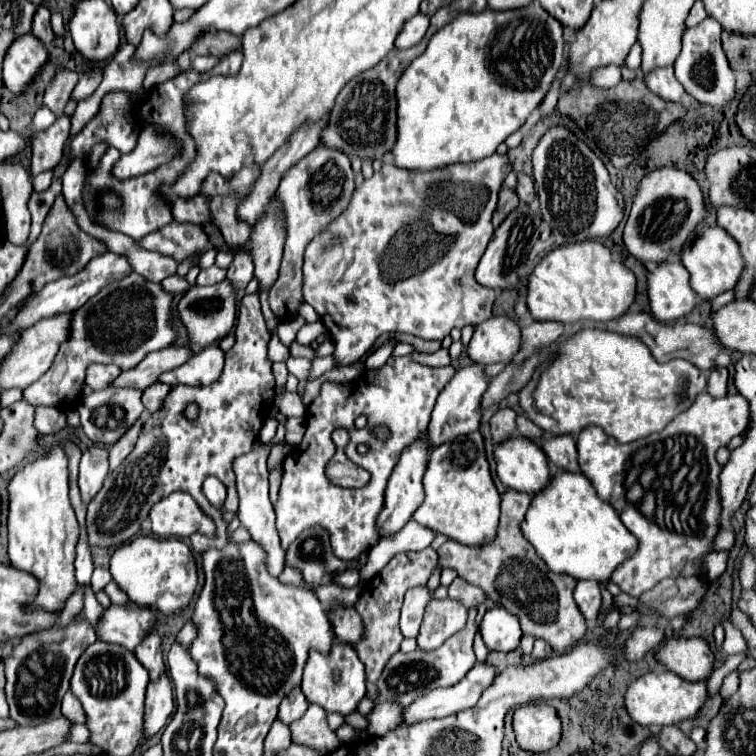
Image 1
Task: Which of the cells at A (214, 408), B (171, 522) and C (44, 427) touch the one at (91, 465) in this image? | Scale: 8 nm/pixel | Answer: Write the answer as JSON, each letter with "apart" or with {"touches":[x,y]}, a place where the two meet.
{"A":{"touches":[99,489]},"B":"apart","C":"apart"}

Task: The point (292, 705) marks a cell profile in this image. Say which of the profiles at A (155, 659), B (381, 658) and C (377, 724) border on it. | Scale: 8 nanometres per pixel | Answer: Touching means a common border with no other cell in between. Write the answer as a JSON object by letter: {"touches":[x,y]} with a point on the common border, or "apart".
{"A":"apart","B":"apart","C":"apart"}

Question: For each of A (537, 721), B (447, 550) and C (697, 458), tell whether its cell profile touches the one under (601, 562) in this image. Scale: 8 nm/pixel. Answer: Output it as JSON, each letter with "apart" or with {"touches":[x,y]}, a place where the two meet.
{"A":"apart","B":{"touches":[536,550]},"C":{"touches":[620,519]}}

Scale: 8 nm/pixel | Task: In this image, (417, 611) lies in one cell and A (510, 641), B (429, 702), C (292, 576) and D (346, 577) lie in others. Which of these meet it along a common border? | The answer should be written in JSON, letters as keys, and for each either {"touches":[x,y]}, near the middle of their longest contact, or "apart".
{"A":"apart","B":"apart","C":"apart","D":"apart"}

